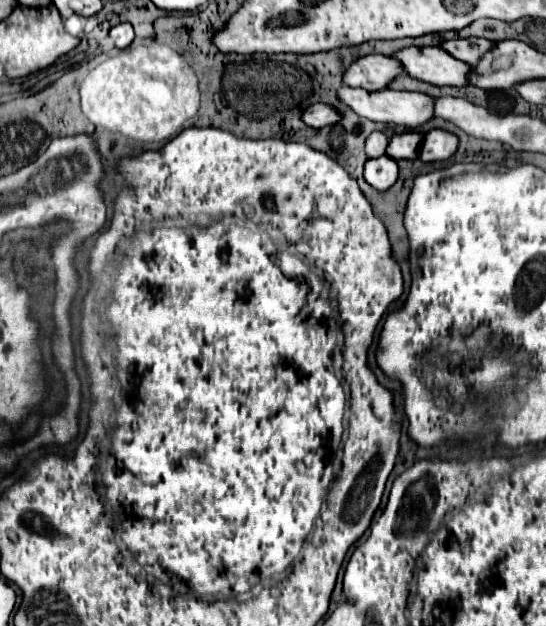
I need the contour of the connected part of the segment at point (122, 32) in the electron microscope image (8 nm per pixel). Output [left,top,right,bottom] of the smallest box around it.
[110,23,134,49]

